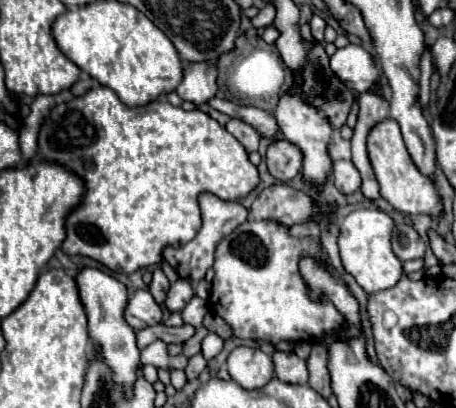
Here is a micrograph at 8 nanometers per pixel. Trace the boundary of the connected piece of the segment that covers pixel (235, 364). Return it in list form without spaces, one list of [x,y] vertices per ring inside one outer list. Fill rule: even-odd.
[[[240,346],[228,356],[228,372],[242,388],[256,390],[266,386],[274,376],[274,362],[260,348]]]

